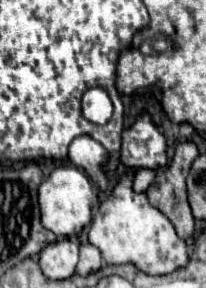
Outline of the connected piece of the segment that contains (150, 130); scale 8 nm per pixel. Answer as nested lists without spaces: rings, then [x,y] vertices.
[[[142,112],[134,126],[122,132],[122,150],[120,160],[130,170],[138,168],[152,168],[158,170],[166,166],[166,138],[158,132],[154,120],[148,112]]]

